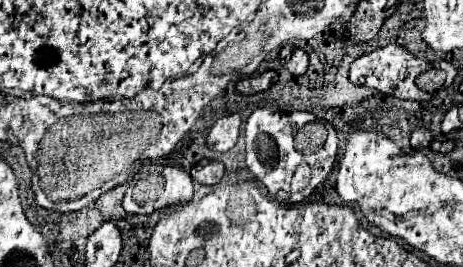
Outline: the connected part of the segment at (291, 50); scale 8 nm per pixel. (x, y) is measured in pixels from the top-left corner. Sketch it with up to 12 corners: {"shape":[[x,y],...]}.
{"shape":[[301,47],[283,51],[285,67],[293,75],[303,75],[309,55]]}

